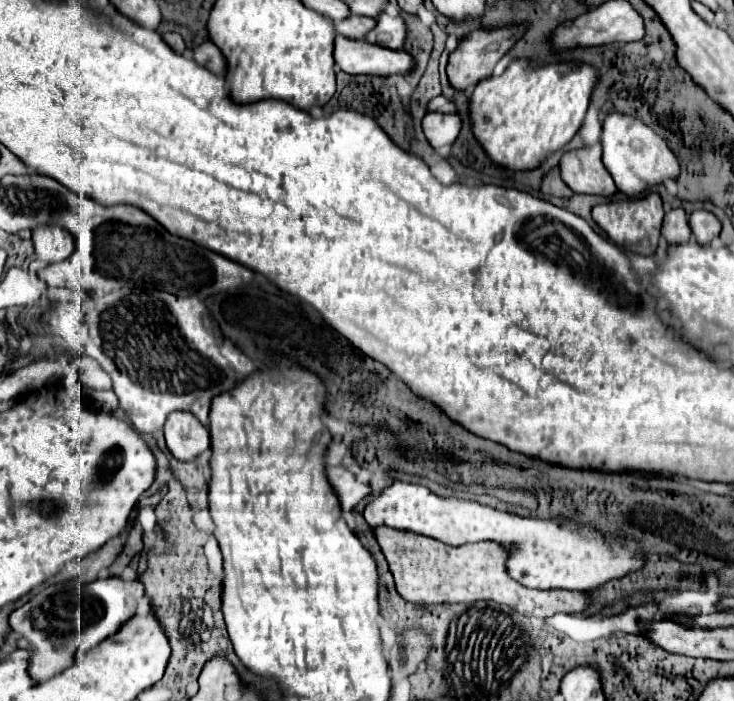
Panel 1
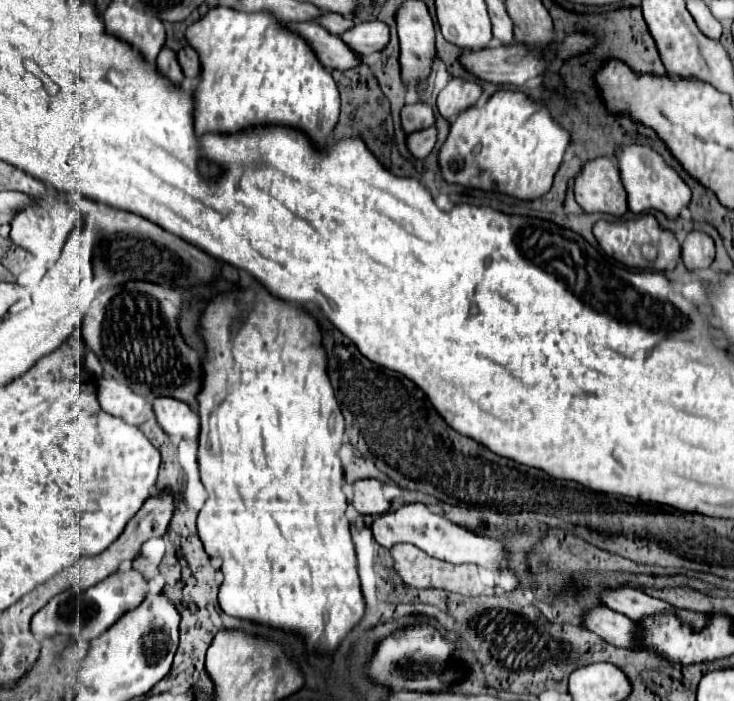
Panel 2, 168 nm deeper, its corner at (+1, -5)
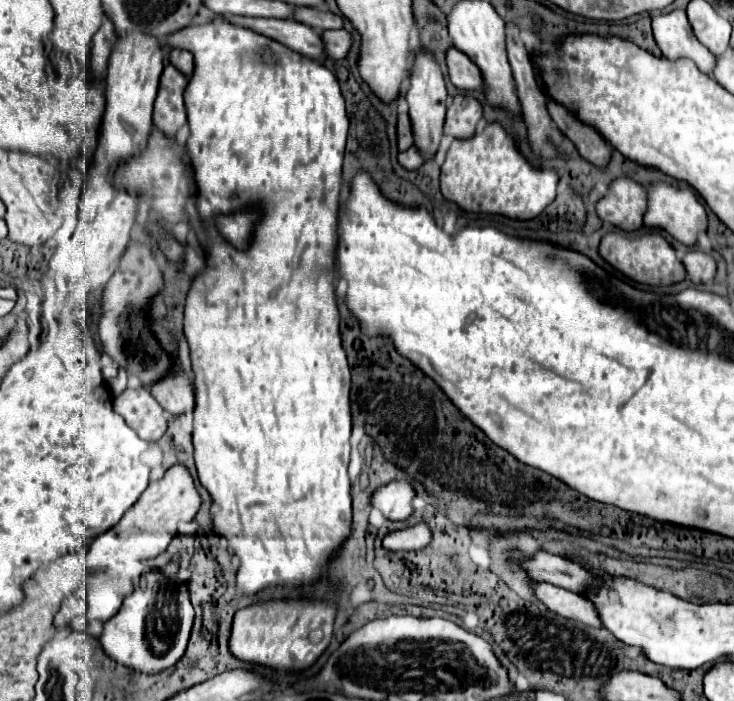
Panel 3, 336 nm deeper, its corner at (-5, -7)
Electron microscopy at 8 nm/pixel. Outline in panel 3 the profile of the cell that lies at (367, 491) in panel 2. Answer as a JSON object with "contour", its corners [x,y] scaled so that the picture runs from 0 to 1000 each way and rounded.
{"contour":[[[531,688],[510,702],[507,722],[515,725],[523,733],[523,739],[548,745],[564,730],[561,725],[564,708],[567,699],[559,688]]]}

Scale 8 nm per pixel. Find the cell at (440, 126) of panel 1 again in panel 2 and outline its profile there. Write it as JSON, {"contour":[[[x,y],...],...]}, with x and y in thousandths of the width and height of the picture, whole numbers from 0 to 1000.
{"contour":[[[586,180],[580,185],[569,185],[556,191],[556,214],[561,217],[561,223],[567,225],[580,225],[591,208],[594,208],[594,197],[597,197],[597,185],[594,180]]]}

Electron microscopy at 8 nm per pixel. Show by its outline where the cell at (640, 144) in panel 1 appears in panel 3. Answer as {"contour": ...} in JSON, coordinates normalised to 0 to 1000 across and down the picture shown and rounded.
{"contour":[[[896,260],[883,268],[883,302],[877,308],[877,320],[883,325],[910,331],[918,342],[924,342],[932,351],[946,351],[951,345],[951,334],[965,328],[965,308],[940,268],[918,268],[905,260]]]}

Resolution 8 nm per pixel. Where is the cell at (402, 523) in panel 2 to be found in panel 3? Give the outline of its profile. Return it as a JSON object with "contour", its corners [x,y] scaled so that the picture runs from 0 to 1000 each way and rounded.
{"contour":[[[567,748],[553,756],[540,756],[523,767],[523,779],[531,785],[572,785],[589,770],[580,748]]]}

